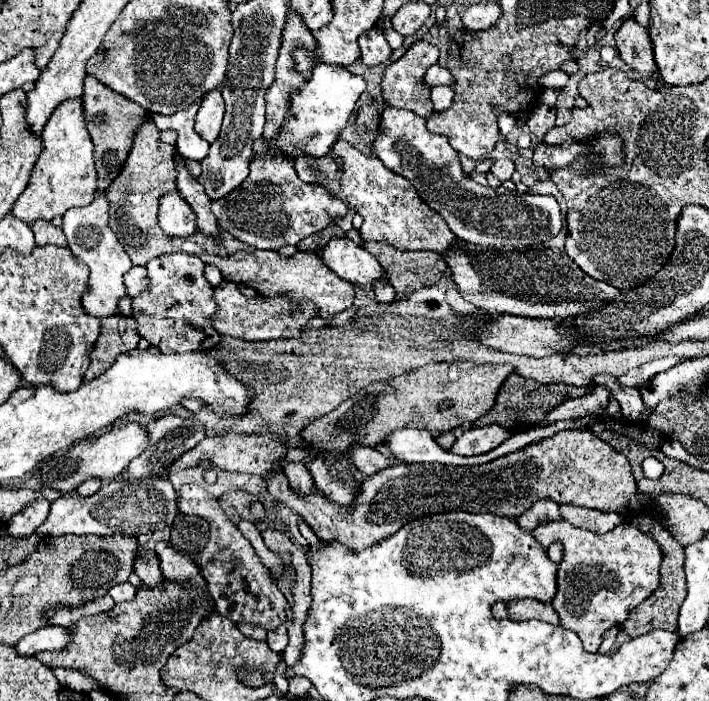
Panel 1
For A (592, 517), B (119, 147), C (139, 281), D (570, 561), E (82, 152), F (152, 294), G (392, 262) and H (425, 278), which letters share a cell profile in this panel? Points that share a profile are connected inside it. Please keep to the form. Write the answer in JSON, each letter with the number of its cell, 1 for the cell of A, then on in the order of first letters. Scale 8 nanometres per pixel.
{"A":1,"B":2,"C":3,"D":4,"E":5,"F":6,"G":7,"H":7}

